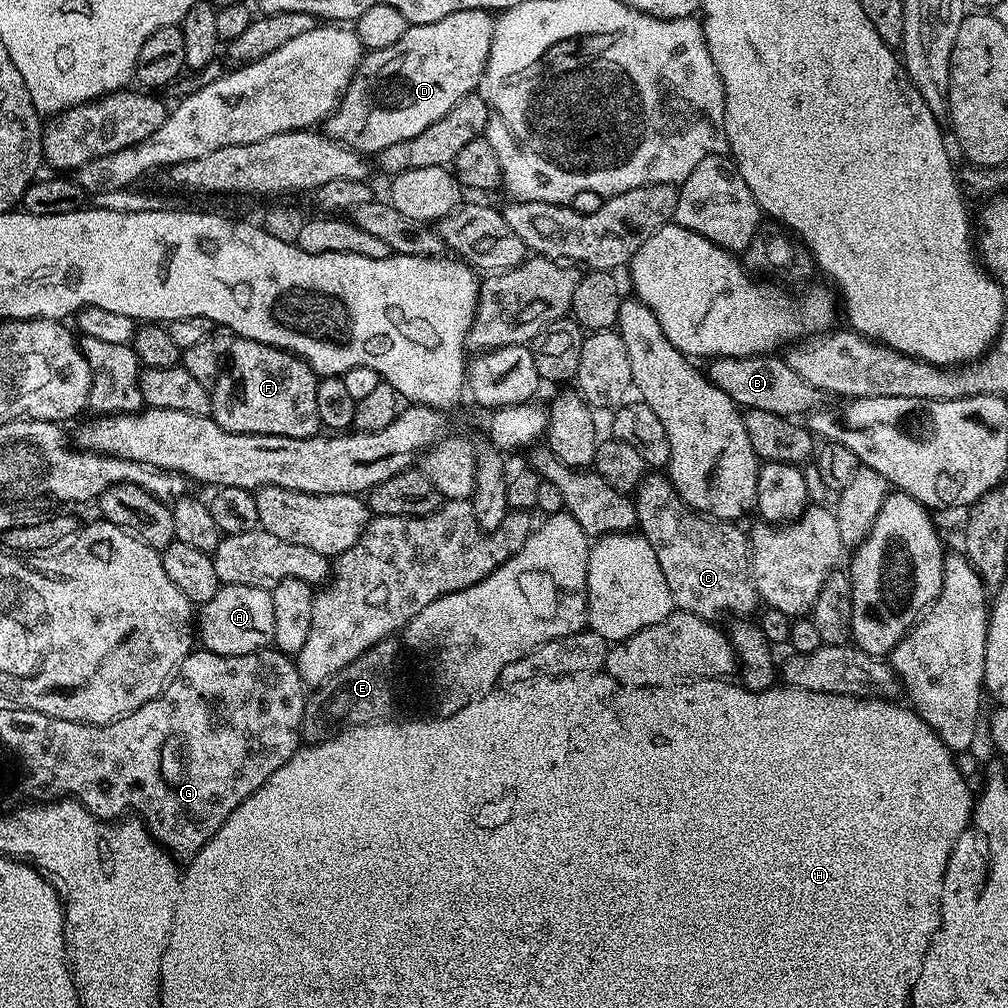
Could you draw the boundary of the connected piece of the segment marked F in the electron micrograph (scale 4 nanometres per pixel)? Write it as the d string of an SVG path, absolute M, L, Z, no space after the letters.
M236 338L233 341L233 344L226 348L226 363L216 380L216 385L210 389L212 398L210 415L218 422L218 426L231 432L245 432L259 436L306 438L317 435L322 428L318 418L318 398L316 397L318 373L309 366L307 360L257 340Z

